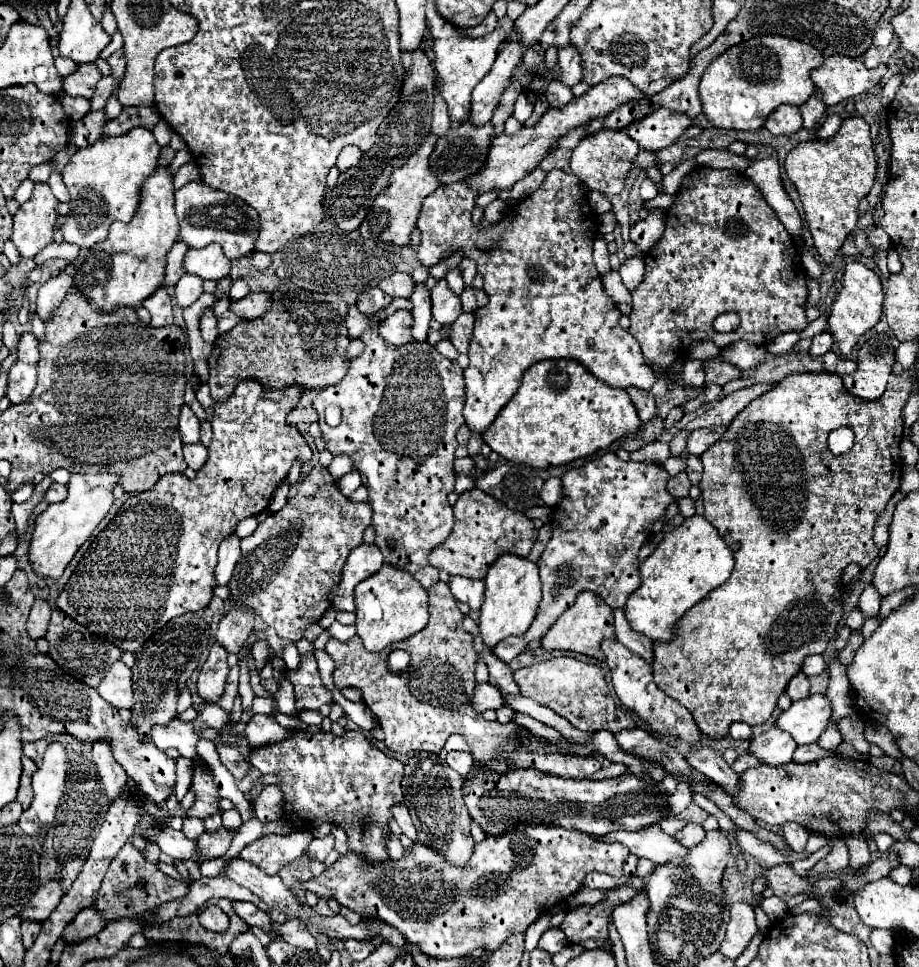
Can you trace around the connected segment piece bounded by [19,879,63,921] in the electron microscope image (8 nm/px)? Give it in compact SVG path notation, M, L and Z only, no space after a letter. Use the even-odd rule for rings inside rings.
M47 881L45 885L41 885L37 889L37 893L33 895L31 903L19 913L21 919L35 919L35 921L45 921L51 911L59 905L63 897L63 889L59 885L59 881Z

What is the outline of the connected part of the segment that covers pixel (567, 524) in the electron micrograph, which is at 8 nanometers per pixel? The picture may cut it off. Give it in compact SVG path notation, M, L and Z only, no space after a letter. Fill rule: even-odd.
M603 453L601 457L585 463L579 469L571 469L563 475L563 489L565 497L555 507L553 513L553 537L545 547L543 555L539 557L539 575L543 583L543 599L539 603L539 617L533 621L531 629L519 637L507 637L495 645L493 653L499 661L511 663L533 639L545 635L545 631L557 621L557 617L575 601L579 591L593 591L599 595L607 605L623 607L627 597L639 587L639 563L637 553L651 533L653 521L661 519L667 505L673 503L671 495L665 489L669 473L653 461L621 461L615 453Z

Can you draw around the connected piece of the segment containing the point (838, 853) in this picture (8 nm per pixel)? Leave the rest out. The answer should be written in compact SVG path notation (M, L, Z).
M839 839L837 843L833 843L831 851L824 859L821 859L803 878L809 879L809 875L820 875L836 873L839 870L845 869L849 865L849 849L845 839Z

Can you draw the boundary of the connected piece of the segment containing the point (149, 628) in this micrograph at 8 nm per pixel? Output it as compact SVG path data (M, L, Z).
M251 377L239 381L227 399L215 399L209 461L199 469L197 479L189 481L185 475L171 473L161 477L153 489L129 495L115 517L109 515L77 551L77 567L63 587L57 607L75 621L87 625L91 633L127 651L137 651L143 641L147 641L147 637L151 637L155 629L161 629L169 619L207 607L215 585L213 569L219 543L235 531L235 525L241 519L267 509L273 491L287 477L295 457L301 461L313 457L311 447L305 443L299 429L287 423L287 415L299 405L303 393L305 389L301 385L269 389Z

